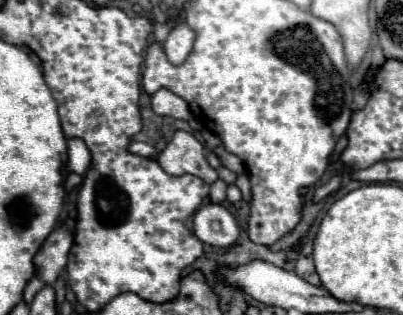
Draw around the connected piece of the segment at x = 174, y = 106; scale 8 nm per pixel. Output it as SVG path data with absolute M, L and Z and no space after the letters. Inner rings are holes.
M160 89L158 93L154 93L150 103L154 113L158 113L158 115L168 115L174 119L184 119L184 121L188 121L192 117L186 101L168 89Z

